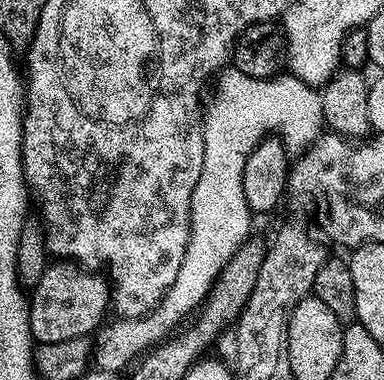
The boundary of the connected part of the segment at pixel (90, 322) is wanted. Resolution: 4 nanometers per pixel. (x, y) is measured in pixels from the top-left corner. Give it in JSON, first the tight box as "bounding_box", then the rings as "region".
{"bounding_box":[28,259,111,345],"region":[[[57,259],[46,264],[43,279],[39,279],[39,283],[32,286],[28,302],[29,326],[34,342],[37,345],[63,343],[63,339],[89,337],[102,328],[101,320],[105,317],[105,309],[107,313],[111,305],[111,286],[100,272]]]}

